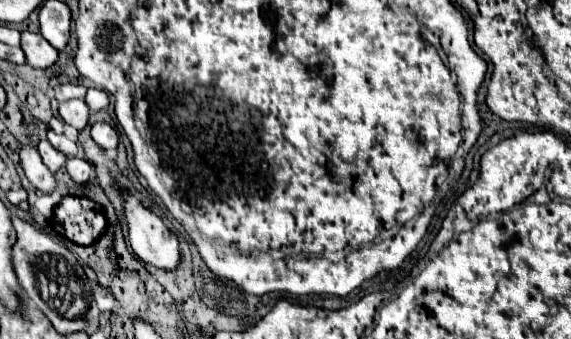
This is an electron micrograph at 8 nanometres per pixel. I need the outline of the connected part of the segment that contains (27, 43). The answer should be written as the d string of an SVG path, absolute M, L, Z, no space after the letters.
M22 32L22 50L26 54L26 62L34 68L50 68L58 60L58 50L48 46L48 40L42 34Z

